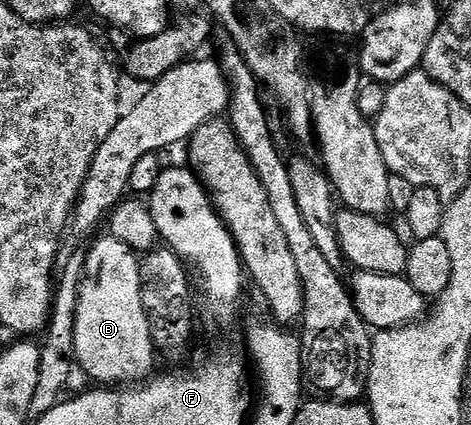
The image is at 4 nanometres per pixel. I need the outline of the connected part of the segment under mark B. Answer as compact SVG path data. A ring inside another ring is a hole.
M105 235L102 241L87 249L75 315L74 355L80 371L82 369L93 383L128 387L144 382L154 372L155 348L143 307L141 264L134 249L116 241L112 235Z

